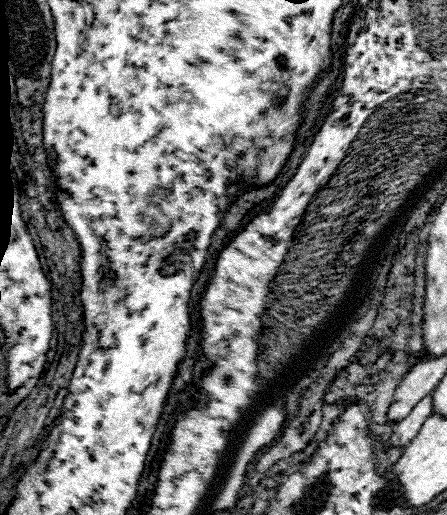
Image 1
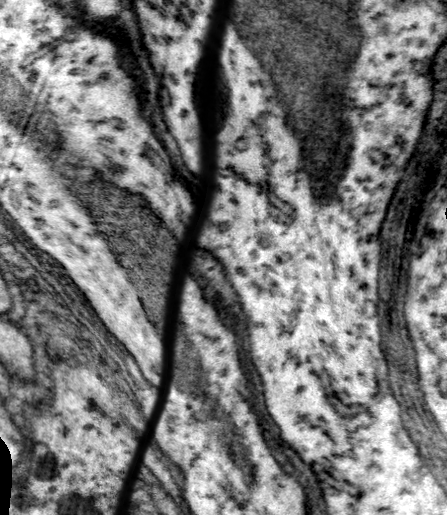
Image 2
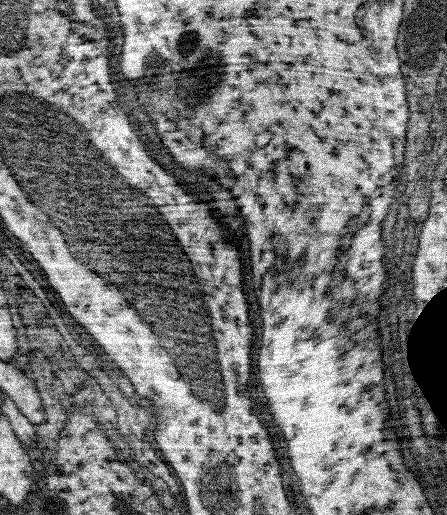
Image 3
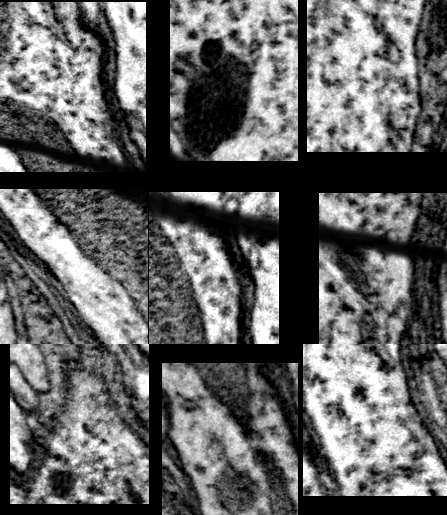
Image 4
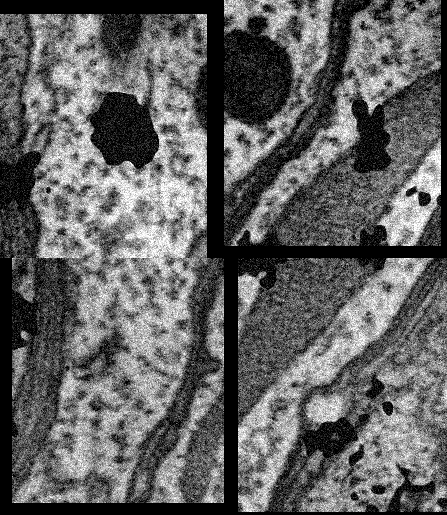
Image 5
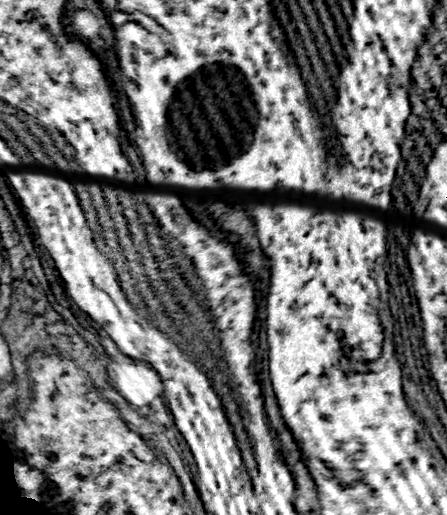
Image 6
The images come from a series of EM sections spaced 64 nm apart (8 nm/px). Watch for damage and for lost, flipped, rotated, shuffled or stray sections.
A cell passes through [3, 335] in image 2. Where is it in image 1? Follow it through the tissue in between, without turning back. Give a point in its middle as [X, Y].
[421, 379]

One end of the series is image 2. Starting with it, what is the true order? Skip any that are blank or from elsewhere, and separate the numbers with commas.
2, 6, 5, 4, 3, 1

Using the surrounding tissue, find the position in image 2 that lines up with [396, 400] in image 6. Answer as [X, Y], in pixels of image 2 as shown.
[395, 431]

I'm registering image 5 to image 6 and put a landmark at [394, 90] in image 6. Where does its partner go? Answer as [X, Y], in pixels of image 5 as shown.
[38, 72]

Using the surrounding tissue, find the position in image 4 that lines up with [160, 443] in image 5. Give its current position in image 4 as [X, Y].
[309, 437]

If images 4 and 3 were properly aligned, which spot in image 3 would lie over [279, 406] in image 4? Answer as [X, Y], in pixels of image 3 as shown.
[255, 418]

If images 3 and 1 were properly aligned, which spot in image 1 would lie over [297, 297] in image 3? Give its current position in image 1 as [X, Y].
[155, 278]

